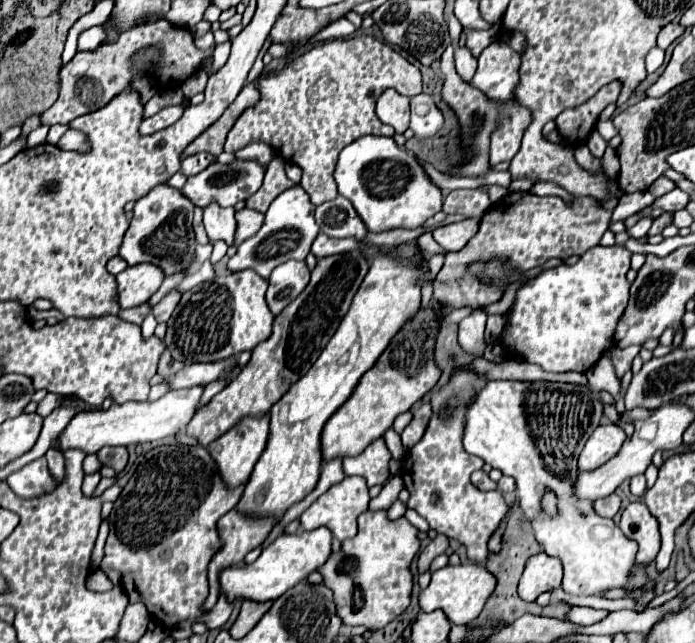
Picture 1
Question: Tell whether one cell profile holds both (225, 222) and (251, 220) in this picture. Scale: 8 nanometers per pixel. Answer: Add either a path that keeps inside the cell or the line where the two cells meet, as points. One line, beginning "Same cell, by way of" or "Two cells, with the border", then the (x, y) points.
Two cells, with the border (232, 245), (234, 243), (236, 229), (236, 212)

